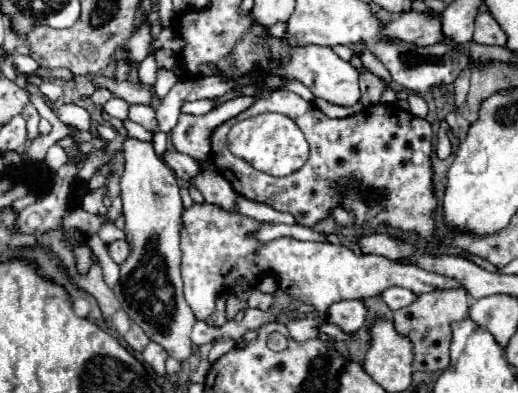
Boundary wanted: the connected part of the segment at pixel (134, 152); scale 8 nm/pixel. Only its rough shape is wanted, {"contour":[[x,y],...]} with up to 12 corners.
{"contour":[[124,138],[130,256],[114,292],[168,356],[192,350],[172,170]]}

